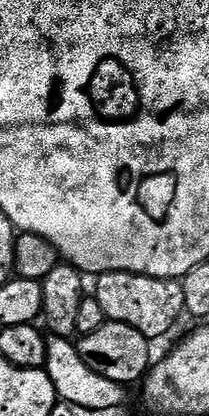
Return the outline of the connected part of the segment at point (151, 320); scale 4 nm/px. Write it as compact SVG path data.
M110 272L109 274L101 274L95 279L96 290L94 296L98 300L98 304L102 304L102 312L105 319L109 322L117 322L118 324L130 324L130 328L142 332L142 336L146 336L150 340L156 338L164 338L176 326L176 321L181 317L185 317L184 297L182 296L182 281L174 278L155 278L154 276L142 276L134 272Z

